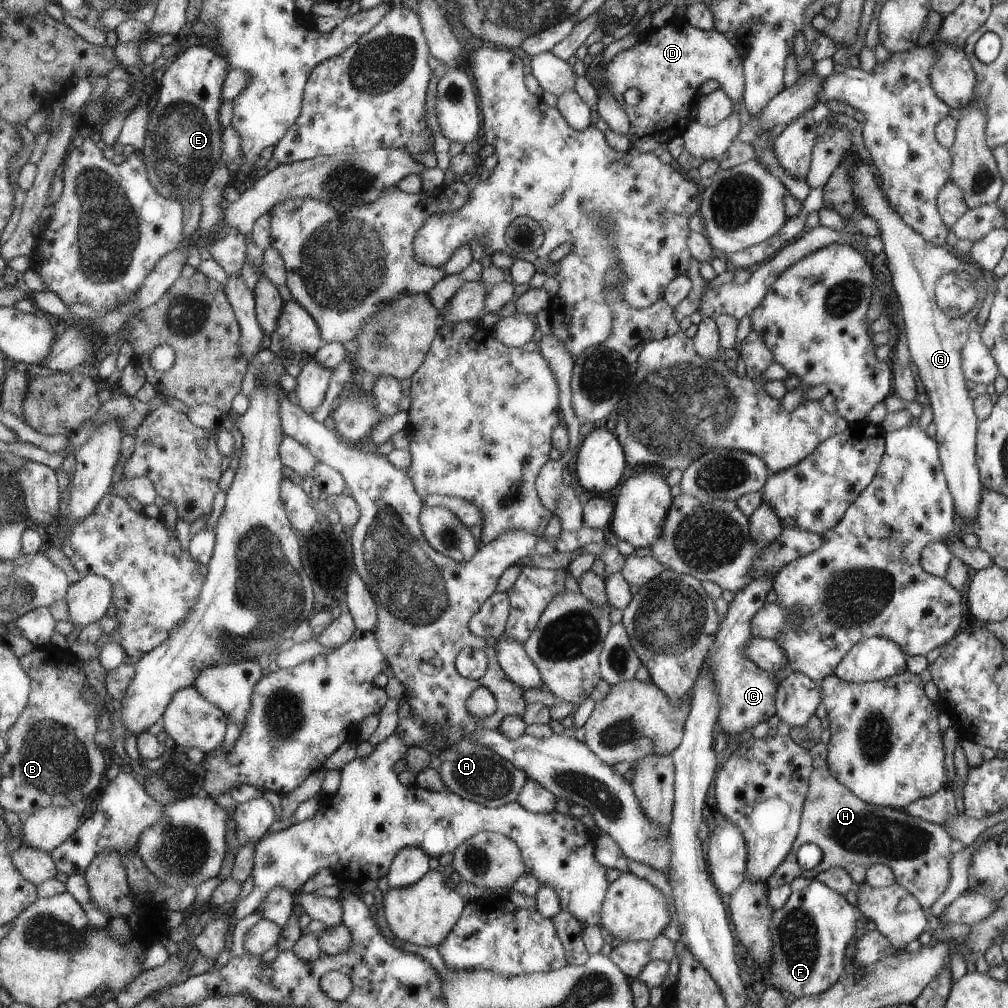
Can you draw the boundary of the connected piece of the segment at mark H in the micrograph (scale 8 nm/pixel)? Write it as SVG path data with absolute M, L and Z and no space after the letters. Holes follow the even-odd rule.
M821 742L809 750L813 760L808 790L806 792L800 823L785 858L766 878L767 888L789 884L790 880L802 876L812 880L817 873L831 867L844 868L848 873L851 866L865 868L879 863L888 866L899 886L910 892L922 908L930 907L945 890L949 875L949 860L956 845L941 825L912 817L902 809L877 806L862 801L836 777L831 776L828 764L828 748ZM809 843L819 847L821 860L810 869L803 870L795 862L799 846Z

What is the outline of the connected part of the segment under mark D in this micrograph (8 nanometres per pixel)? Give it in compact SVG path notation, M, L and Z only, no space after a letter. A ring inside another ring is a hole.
M675 16L653 30L647 38L617 52L609 62L596 65L589 71L589 78L598 93L607 91L627 113L629 149L637 153L653 153L661 144L667 144L675 136L682 136L685 126L692 120L689 110L693 108L691 102L695 90L705 80L716 80L736 104L741 100L745 87L742 60L725 36L713 29L696 29L684 18ZM629 88L640 92L639 100L633 106L627 105L622 97Z

